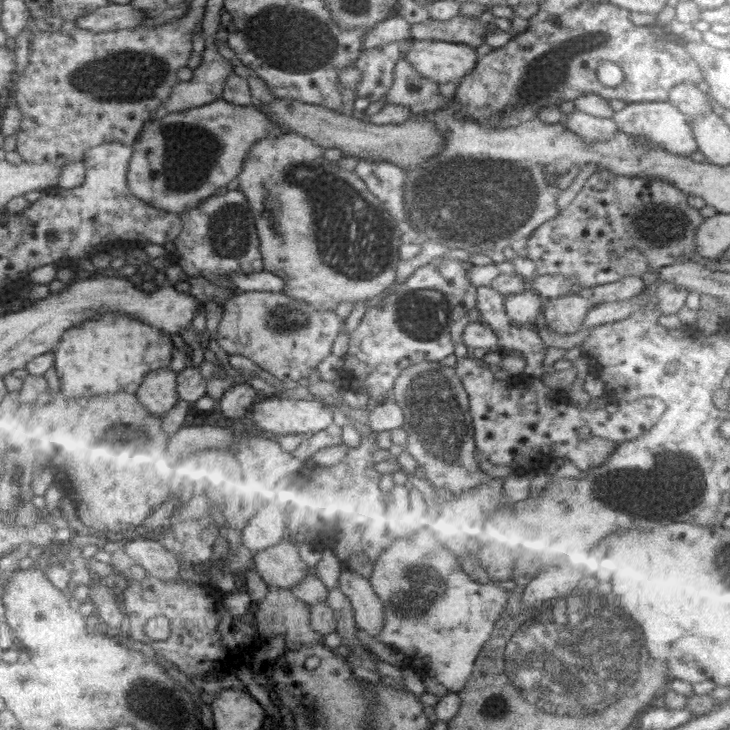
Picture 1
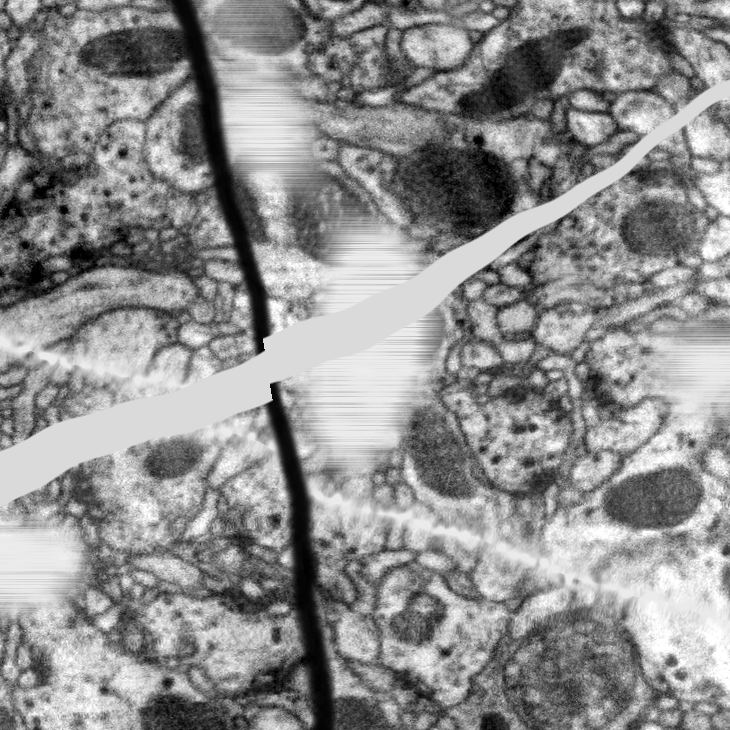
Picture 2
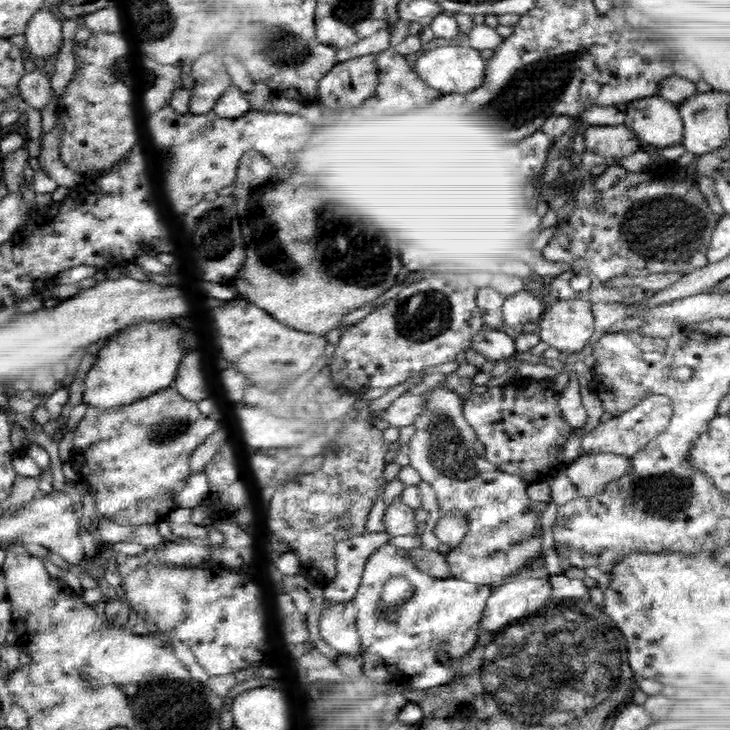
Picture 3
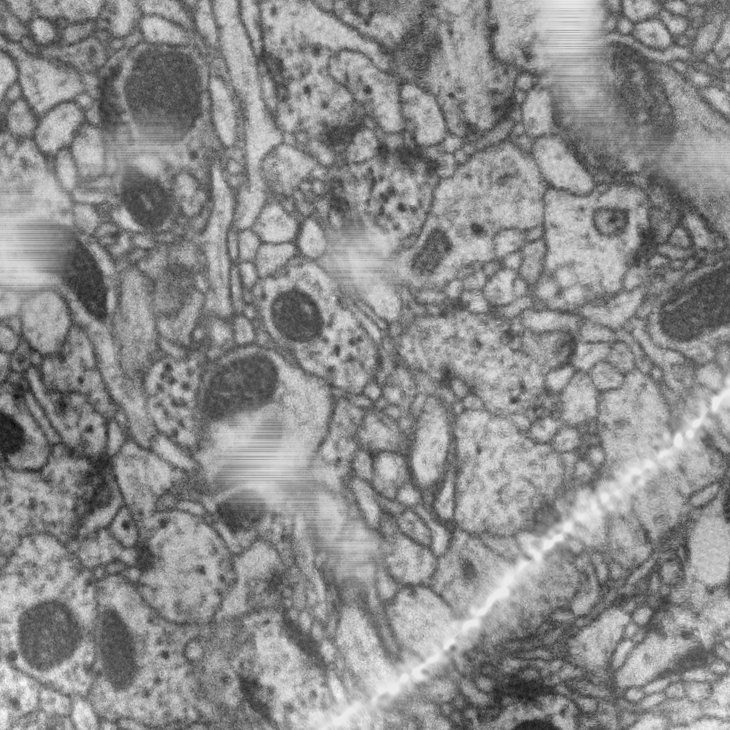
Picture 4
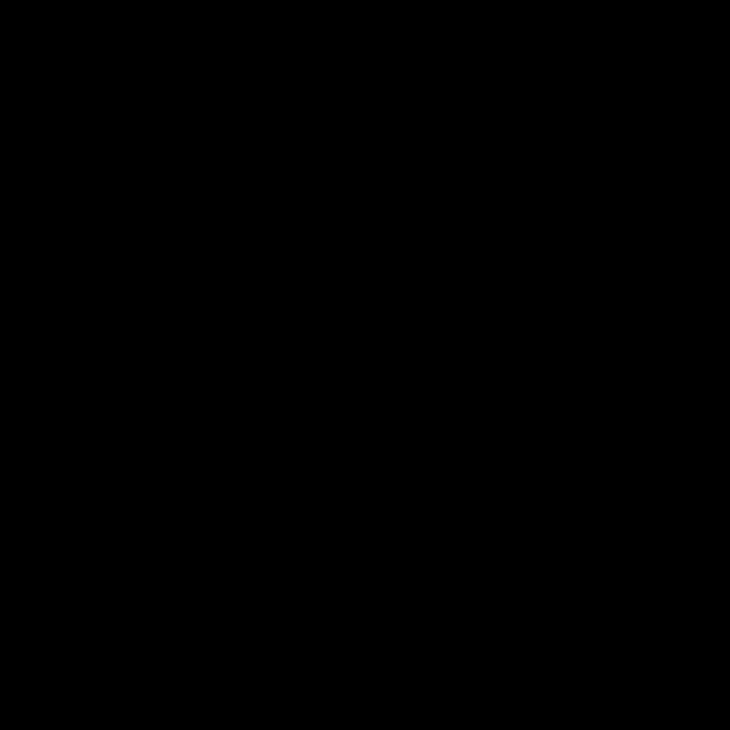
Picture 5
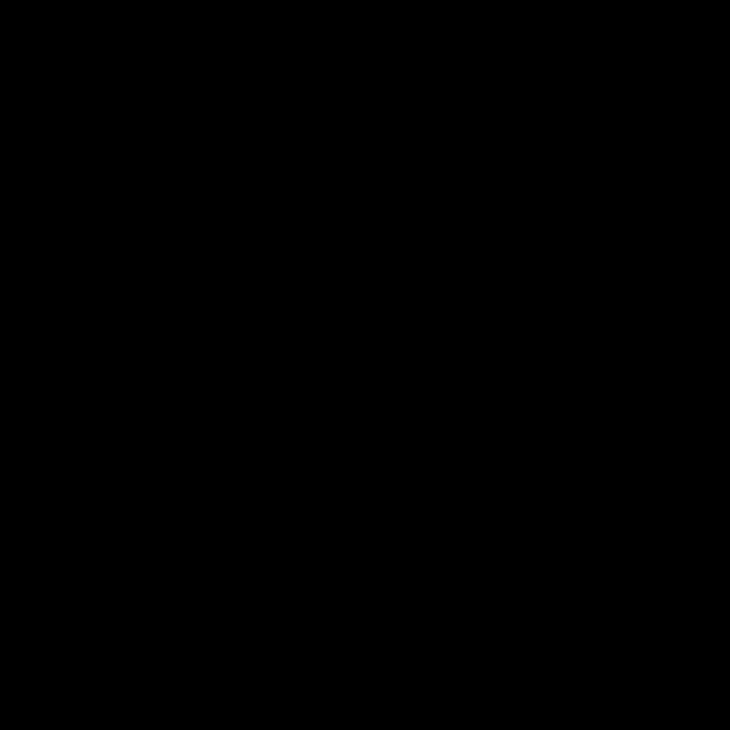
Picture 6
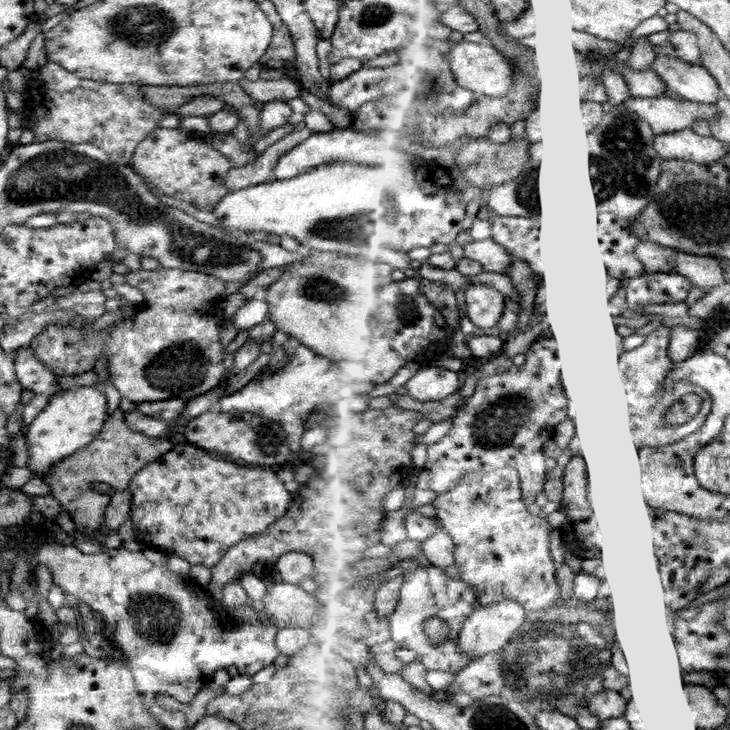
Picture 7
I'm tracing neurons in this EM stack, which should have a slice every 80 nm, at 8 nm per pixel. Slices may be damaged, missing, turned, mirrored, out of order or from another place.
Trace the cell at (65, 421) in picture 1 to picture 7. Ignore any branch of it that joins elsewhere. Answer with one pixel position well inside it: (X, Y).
(117, 455)

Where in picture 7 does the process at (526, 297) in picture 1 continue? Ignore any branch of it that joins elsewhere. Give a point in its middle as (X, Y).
(484, 304)

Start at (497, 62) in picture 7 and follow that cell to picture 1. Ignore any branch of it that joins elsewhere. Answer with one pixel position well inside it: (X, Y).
(446, 62)

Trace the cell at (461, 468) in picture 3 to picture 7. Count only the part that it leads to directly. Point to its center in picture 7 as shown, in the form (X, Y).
(505, 550)

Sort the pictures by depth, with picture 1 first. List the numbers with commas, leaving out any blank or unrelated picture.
1, 2, 3, 4, 7

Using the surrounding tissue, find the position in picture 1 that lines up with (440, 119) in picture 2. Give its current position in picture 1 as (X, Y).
(454, 134)

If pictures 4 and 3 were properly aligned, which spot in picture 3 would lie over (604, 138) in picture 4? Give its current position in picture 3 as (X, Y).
(529, 654)

